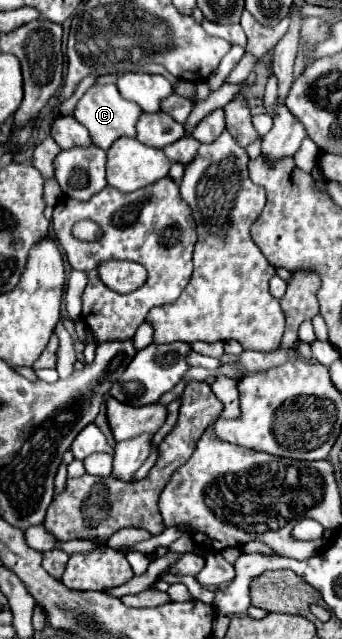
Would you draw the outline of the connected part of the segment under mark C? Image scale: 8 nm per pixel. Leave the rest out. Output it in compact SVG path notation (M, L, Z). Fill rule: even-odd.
M93 84L77 102L73 116L77 122L81 122L93 140L95 146L107 150L119 136L135 136L135 122L141 114L141 108L135 102L123 100L117 92L115 84Z

